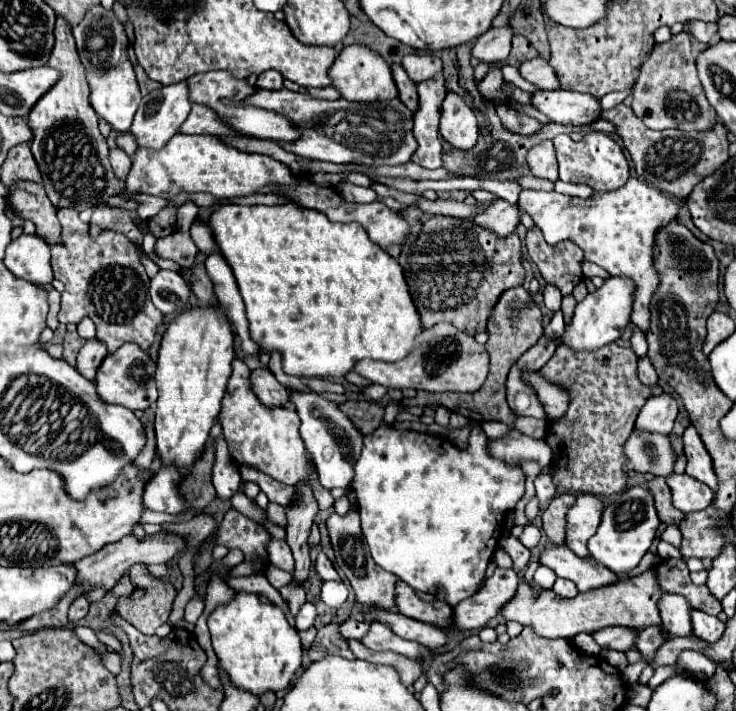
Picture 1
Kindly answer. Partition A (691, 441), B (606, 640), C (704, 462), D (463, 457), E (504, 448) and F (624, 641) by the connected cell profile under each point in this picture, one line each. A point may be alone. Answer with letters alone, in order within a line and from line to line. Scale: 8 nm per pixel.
A C
B F
D
E

